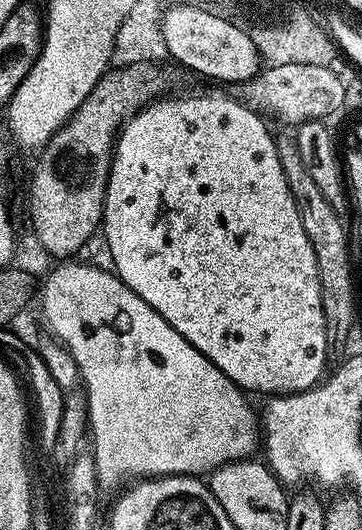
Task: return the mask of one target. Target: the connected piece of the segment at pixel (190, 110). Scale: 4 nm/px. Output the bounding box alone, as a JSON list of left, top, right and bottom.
[100,94,331,396]

